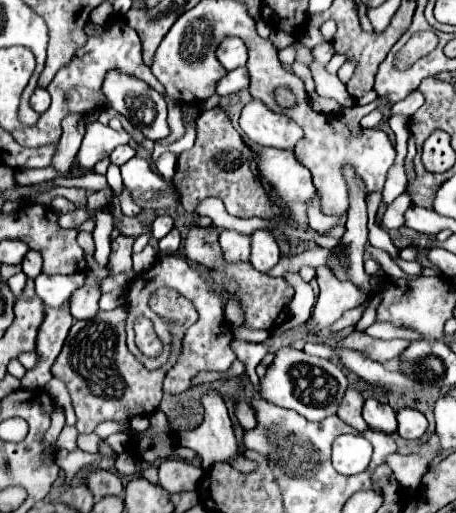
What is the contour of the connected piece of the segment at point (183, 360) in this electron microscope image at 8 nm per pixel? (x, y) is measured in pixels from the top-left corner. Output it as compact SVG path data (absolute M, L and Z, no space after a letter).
M175 254L161 256L153 264L151 270L137 274L137 278L129 284L129 292L125 296L125 308L127 308L125 330L127 330L127 348L131 352L133 352L133 344L135 344L133 320L135 320L135 316L151 316L147 300L161 286L177 290L181 296L191 300L193 306L199 312L199 322L193 324L193 328L189 328L185 332L183 352L181 352L177 364L167 372L165 382L163 382L163 392L169 392L169 394L177 396L177 394L181 394L181 392L185 392L185 390L189 390L193 386L193 378L199 372L227 372L237 356L231 350L233 334L231 334L231 328L229 328L229 324L225 320L225 314L223 314L223 296L221 296L221 292L213 290L197 268L193 268L185 258L175 256Z

